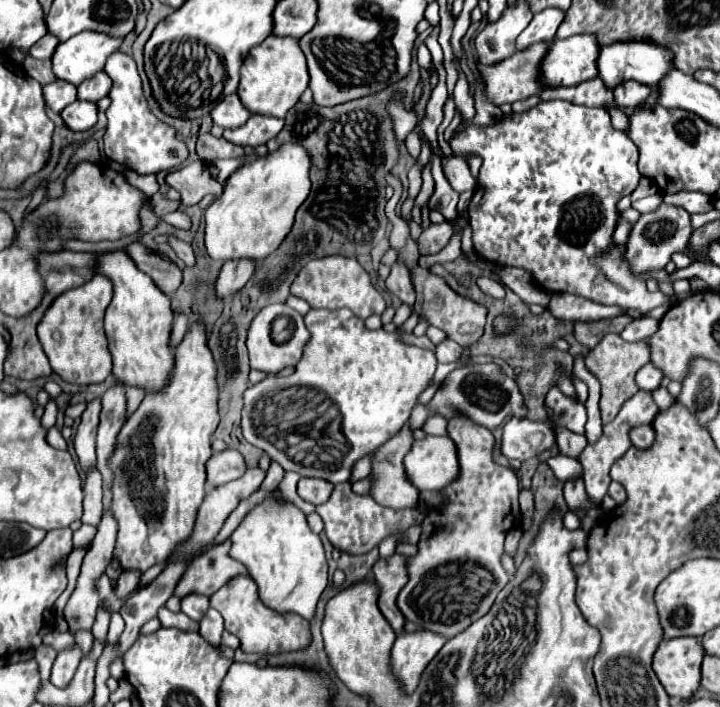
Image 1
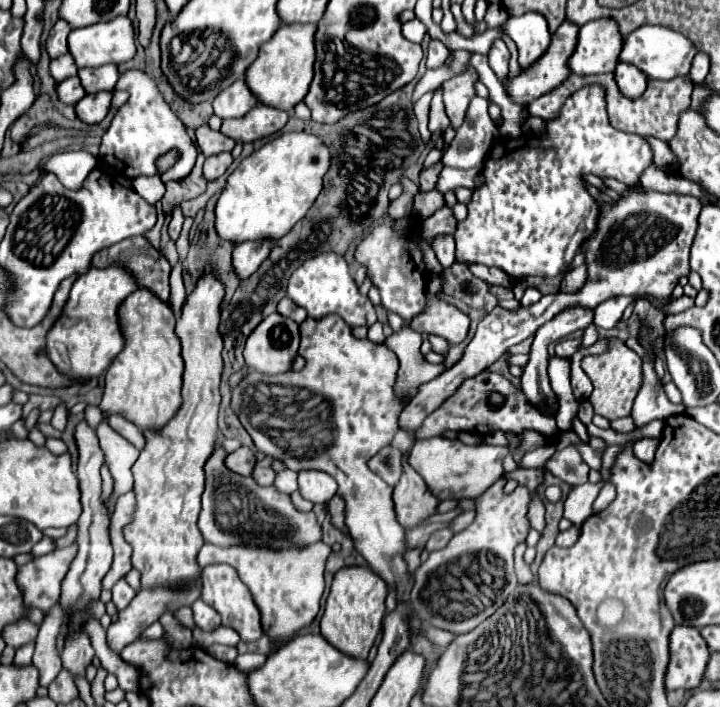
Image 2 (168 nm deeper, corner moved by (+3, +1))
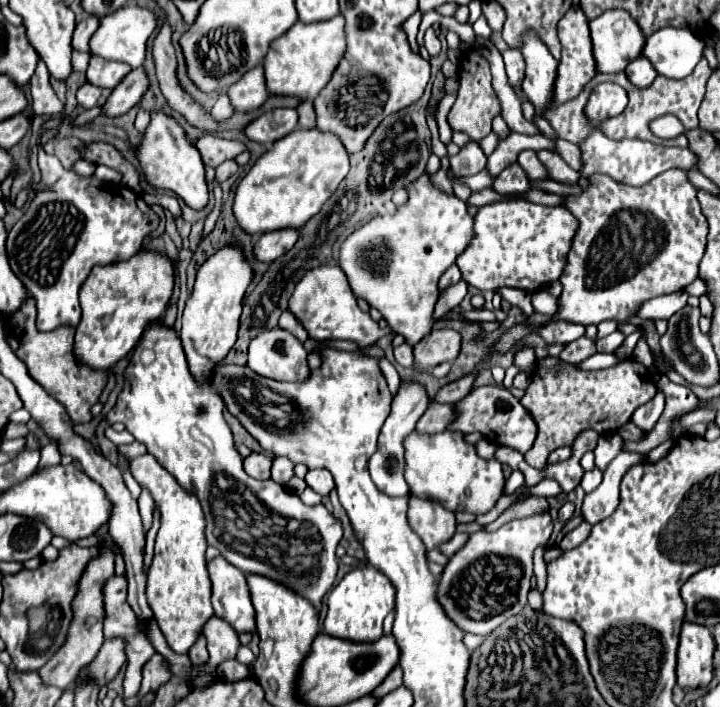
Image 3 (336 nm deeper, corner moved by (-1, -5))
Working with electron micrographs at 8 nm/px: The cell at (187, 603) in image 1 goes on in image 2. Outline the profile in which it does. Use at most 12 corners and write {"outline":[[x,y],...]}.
{"outline":[[202,600],[192,604],[196,626],[210,632],[220,626],[220,614]]}

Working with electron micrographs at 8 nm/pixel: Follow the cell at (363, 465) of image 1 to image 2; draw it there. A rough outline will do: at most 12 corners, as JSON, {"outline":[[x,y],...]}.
{"outline":[[398,428],[392,446],[408,452],[412,448],[412,434]]}

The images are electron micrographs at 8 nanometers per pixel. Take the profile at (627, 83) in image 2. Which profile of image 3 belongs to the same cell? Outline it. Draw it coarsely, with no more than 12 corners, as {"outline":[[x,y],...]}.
{"outline":[[640,56],[628,64],[626,76],[634,86],[646,88],[658,74]]}

